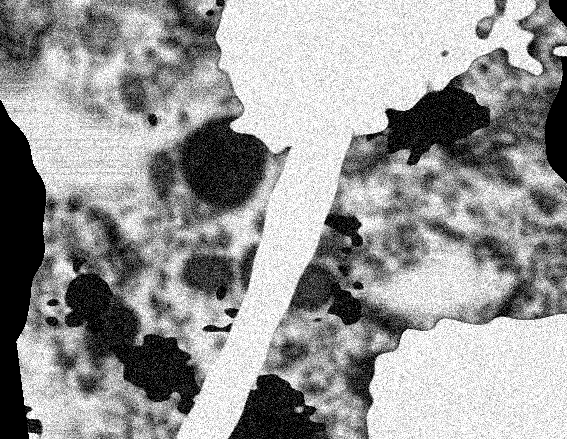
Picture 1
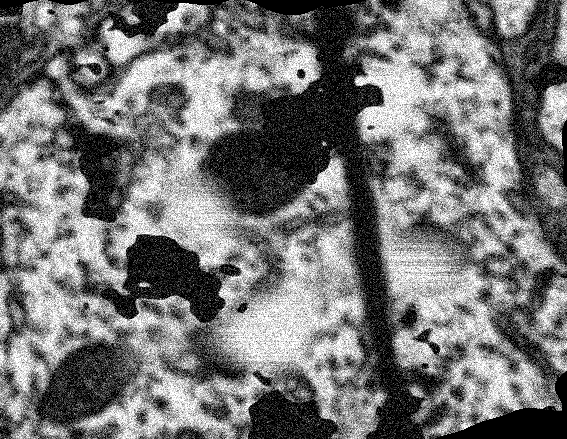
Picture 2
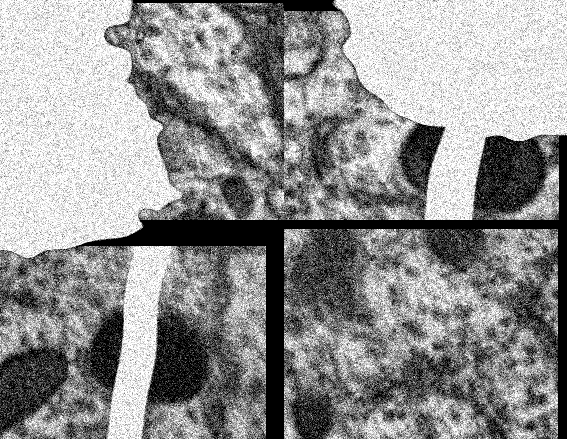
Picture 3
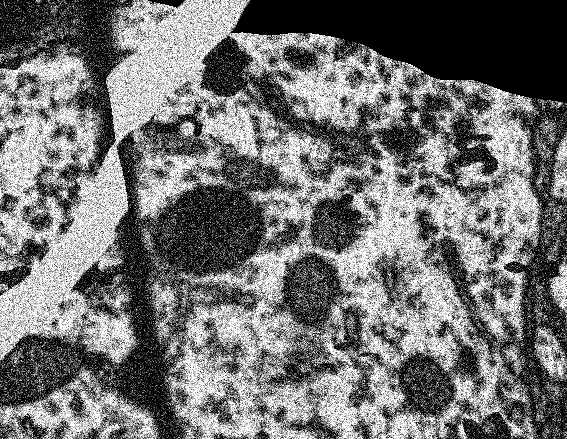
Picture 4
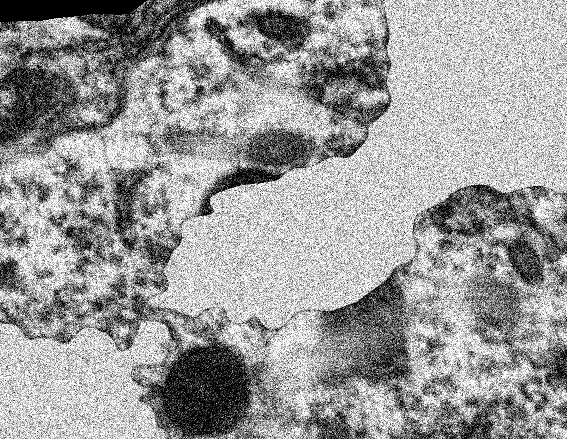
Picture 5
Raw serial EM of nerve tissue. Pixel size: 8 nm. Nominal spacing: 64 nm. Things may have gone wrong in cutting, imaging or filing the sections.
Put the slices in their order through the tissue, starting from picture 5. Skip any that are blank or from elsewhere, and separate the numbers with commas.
5, 3, 4, 2, 1

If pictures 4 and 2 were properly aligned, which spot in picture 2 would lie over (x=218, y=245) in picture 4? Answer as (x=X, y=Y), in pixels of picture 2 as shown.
(x=269, y=184)

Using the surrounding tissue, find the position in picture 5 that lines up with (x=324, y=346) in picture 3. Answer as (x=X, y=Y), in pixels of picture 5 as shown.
(x=355, y=398)

